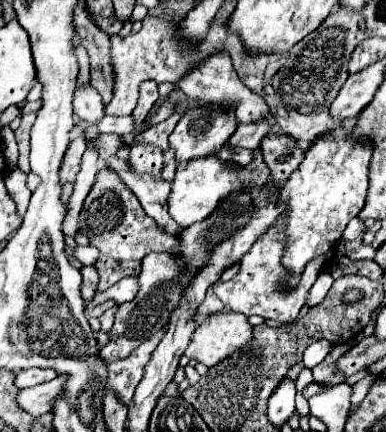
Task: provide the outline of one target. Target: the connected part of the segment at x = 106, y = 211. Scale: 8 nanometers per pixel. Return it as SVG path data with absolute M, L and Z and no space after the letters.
M103 168L97 174L97 182L85 198L83 210L79 214L79 230L81 234L89 236L89 244L97 246L101 252L95 262L95 268L99 272L99 292L105 292L125 276L137 276L145 254L153 250L171 252L179 244L179 236L171 236L157 228L157 224L143 212L143 208L139 208L139 200L131 196L131 190L111 168Z

